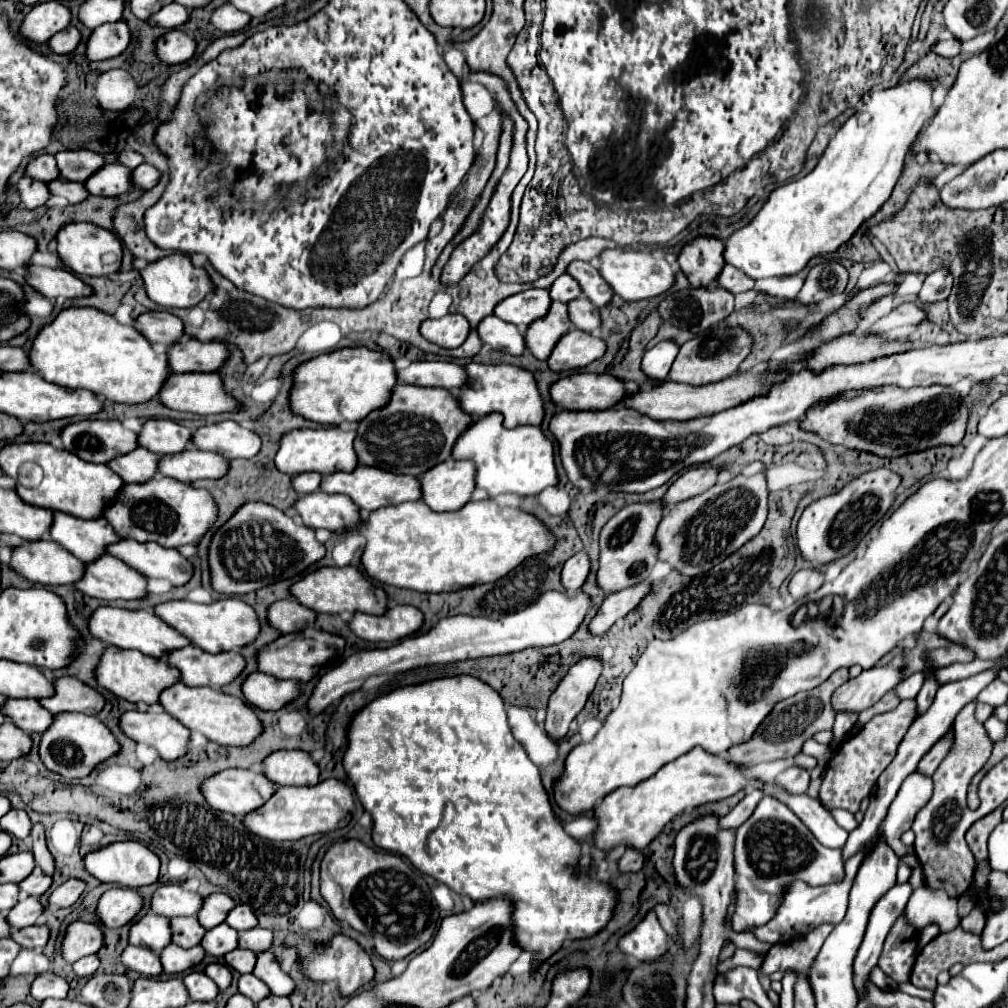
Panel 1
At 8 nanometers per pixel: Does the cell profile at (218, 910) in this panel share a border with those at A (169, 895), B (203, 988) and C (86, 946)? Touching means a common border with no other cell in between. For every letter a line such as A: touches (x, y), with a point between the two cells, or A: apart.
A: touches (200, 906)
B: apart
C: apart

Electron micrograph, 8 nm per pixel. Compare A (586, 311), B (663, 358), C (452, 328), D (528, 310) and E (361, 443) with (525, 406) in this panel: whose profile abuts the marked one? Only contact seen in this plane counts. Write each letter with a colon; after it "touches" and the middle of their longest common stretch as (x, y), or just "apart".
A: apart
B: apart
C: apart
D: apart
E: touches (461, 407)

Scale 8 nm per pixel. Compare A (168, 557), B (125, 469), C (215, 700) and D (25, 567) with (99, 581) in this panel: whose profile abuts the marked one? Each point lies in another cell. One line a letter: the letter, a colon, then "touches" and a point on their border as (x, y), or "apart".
A: touches (126, 563)
B: apart
C: apart
D: touches (81, 574)

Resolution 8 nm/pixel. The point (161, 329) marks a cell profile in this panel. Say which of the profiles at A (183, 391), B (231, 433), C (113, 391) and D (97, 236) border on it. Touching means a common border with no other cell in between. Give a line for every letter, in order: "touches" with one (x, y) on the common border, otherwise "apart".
A: apart
B: apart
C: touches (144, 335)
D: apart

